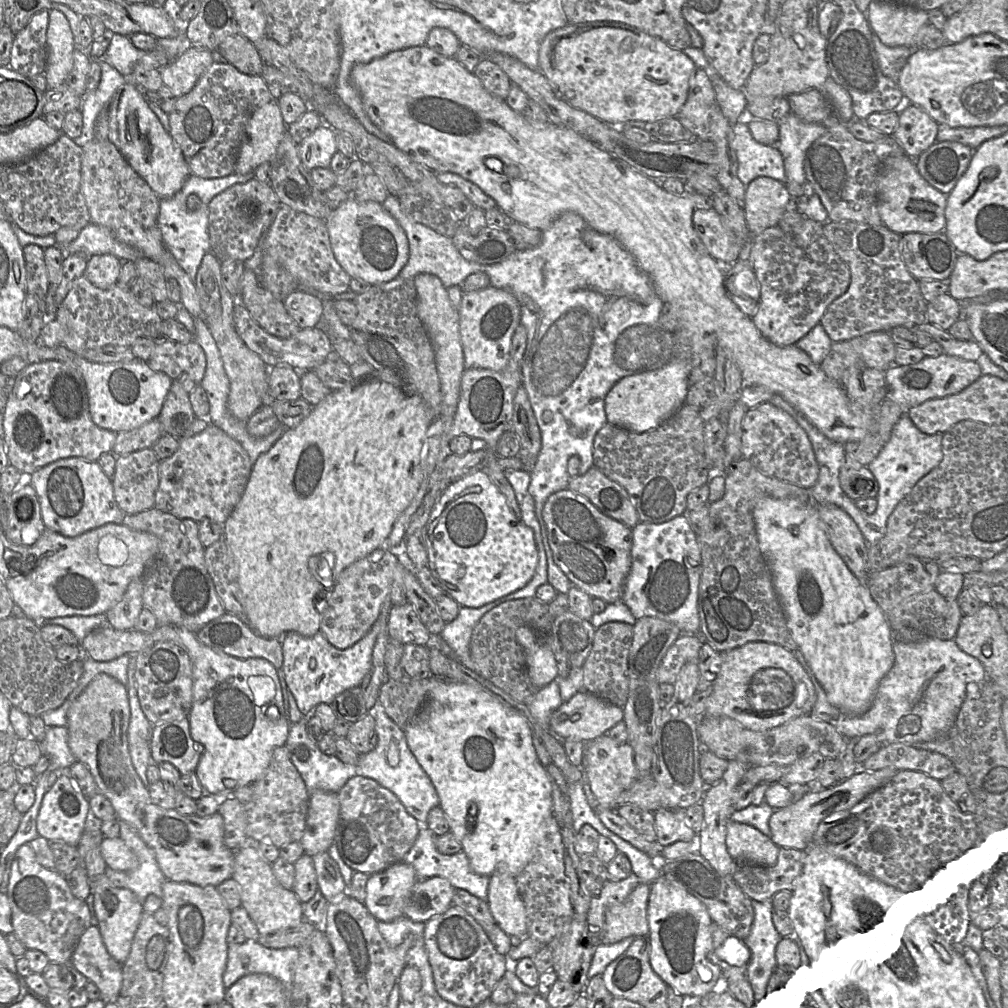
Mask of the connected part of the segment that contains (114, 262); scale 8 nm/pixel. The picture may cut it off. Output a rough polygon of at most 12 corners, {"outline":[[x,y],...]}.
{"outline":[[109,254],[88,258],[83,276],[97,288],[113,287],[122,261]]}

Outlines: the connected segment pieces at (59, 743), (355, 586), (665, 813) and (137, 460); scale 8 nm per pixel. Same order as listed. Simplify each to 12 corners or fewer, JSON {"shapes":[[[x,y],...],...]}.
{"shapes":[[[65,726],[47,727],[39,743],[51,772],[68,773],[77,759]],[[388,546],[344,569],[320,631],[344,650],[365,637],[403,583],[429,633],[446,622]],[[686,809],[654,813],[657,841],[662,846],[696,842]],[[152,448],[117,456],[111,479],[126,514],[155,507]]]}

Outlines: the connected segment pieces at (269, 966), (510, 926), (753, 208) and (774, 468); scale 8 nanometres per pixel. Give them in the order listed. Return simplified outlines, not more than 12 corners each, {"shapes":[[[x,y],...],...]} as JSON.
{"shapes":[[[247,939],[228,945],[226,989],[267,974],[289,991],[298,948],[273,949]],[[492,874],[487,902],[508,936],[528,936],[516,877]],[[760,176],[745,187],[751,236],[778,225],[791,205],[786,186]],[[770,402],[742,421],[742,455],[762,474],[812,488],[807,433]]]}

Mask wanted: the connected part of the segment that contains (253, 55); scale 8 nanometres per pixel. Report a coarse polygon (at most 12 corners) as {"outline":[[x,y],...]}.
{"outline":[[242,34],[217,50],[241,73],[261,75],[263,61]]}

